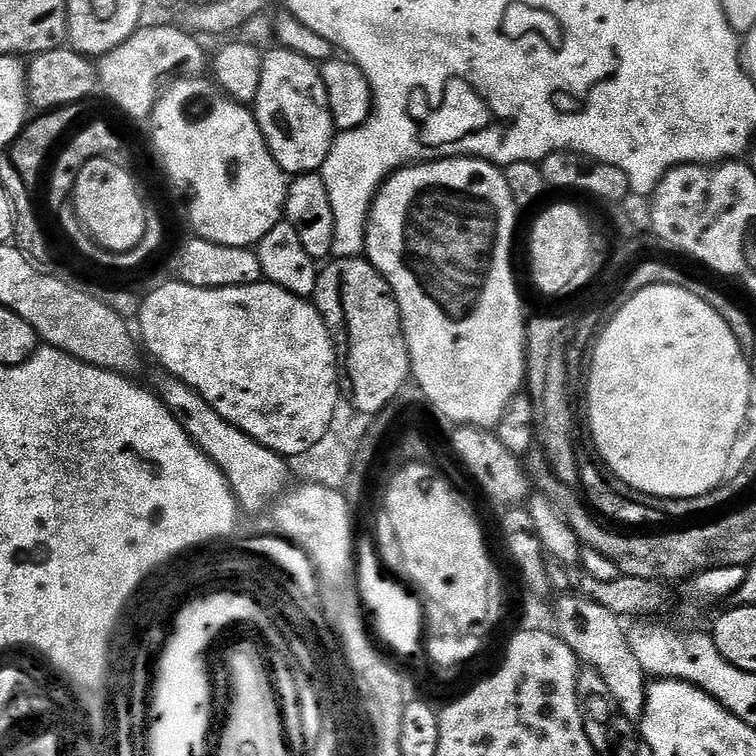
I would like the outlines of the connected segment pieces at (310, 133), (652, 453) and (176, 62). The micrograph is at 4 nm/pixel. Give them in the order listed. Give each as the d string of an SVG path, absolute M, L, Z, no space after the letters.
M279 46L273 49L273 52L264 52L262 82L258 85L254 105L256 121L270 154L289 177L320 172L334 139L334 125L320 68L313 61L302 58L302 54L294 54L294 50Z
M646 286L646 290L638 290L638 294L627 297L623 302L625 304L621 303L617 307L612 321L604 327L603 334L596 341L588 366L586 397L588 396L588 428L592 431L590 439L596 445L596 451L604 460L604 465L634 490L667 500L694 498L706 494L720 485L720 472L724 472L724 460L728 460L732 436L736 436L736 428L740 428L740 420L744 420L744 404L748 404L748 379L754 375L750 362L743 357L739 342L735 340L730 326L722 320L718 311L707 305L702 298L692 294L687 286Z
M141 26L130 38L126 38L126 42L122 42L122 46L114 46L114 50L99 57L95 65L99 91L104 91L109 102L114 107L121 108L130 119L147 121L162 91L162 85L176 74L171 72L176 72L179 68L185 68L188 71L185 73L188 74L203 73L200 72L203 68L205 71L206 56L204 60L204 48L199 42L201 43L193 33L180 26Z

